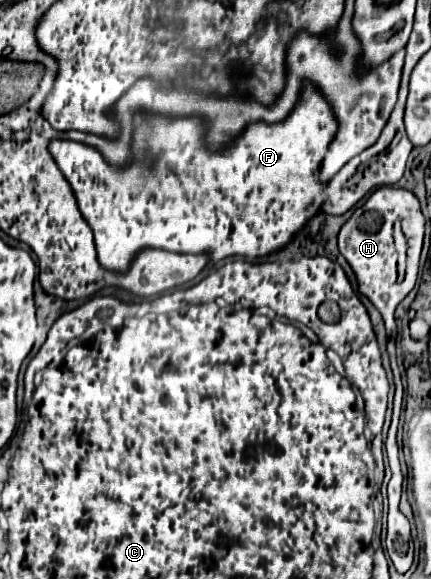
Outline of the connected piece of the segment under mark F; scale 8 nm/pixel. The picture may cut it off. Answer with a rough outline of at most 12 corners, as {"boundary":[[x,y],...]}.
{"boundary":[[306,82],[222,154],[158,132],[156,170],[50,152],[100,264],[142,248],[258,258],[316,216],[338,124]]}

